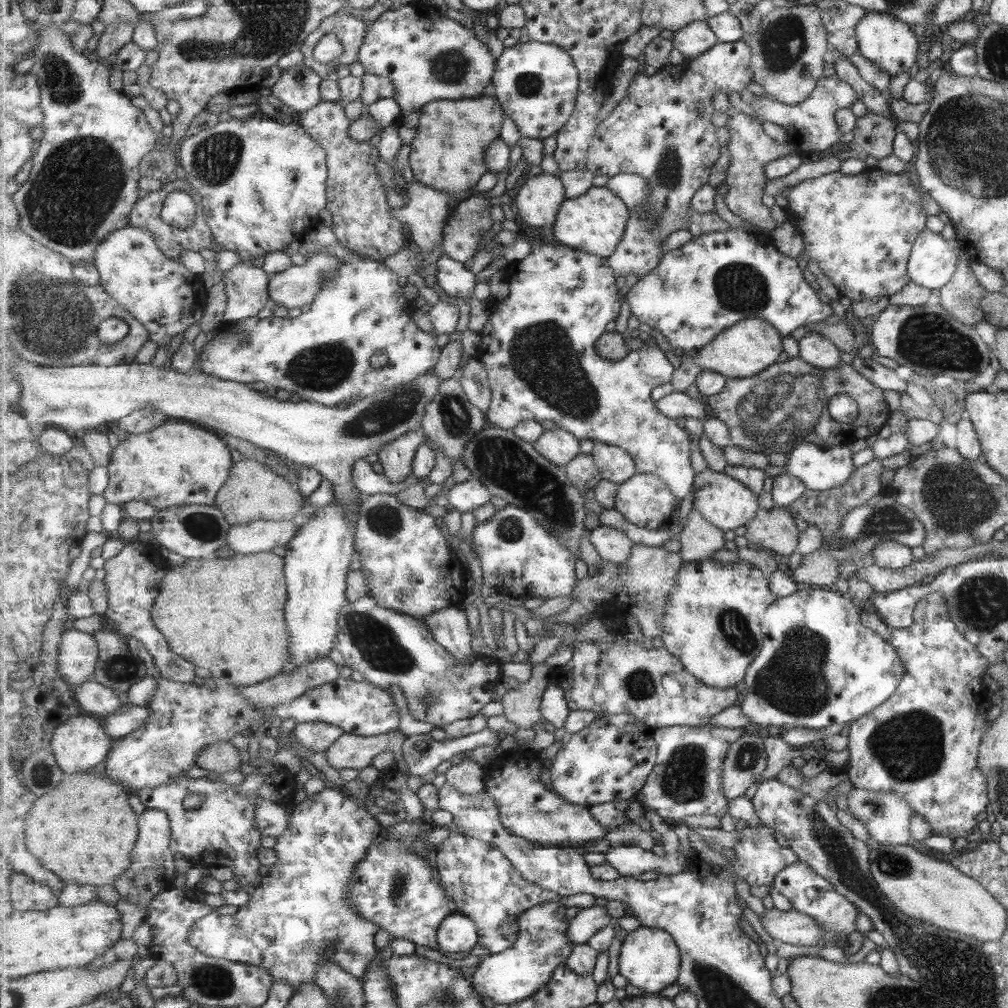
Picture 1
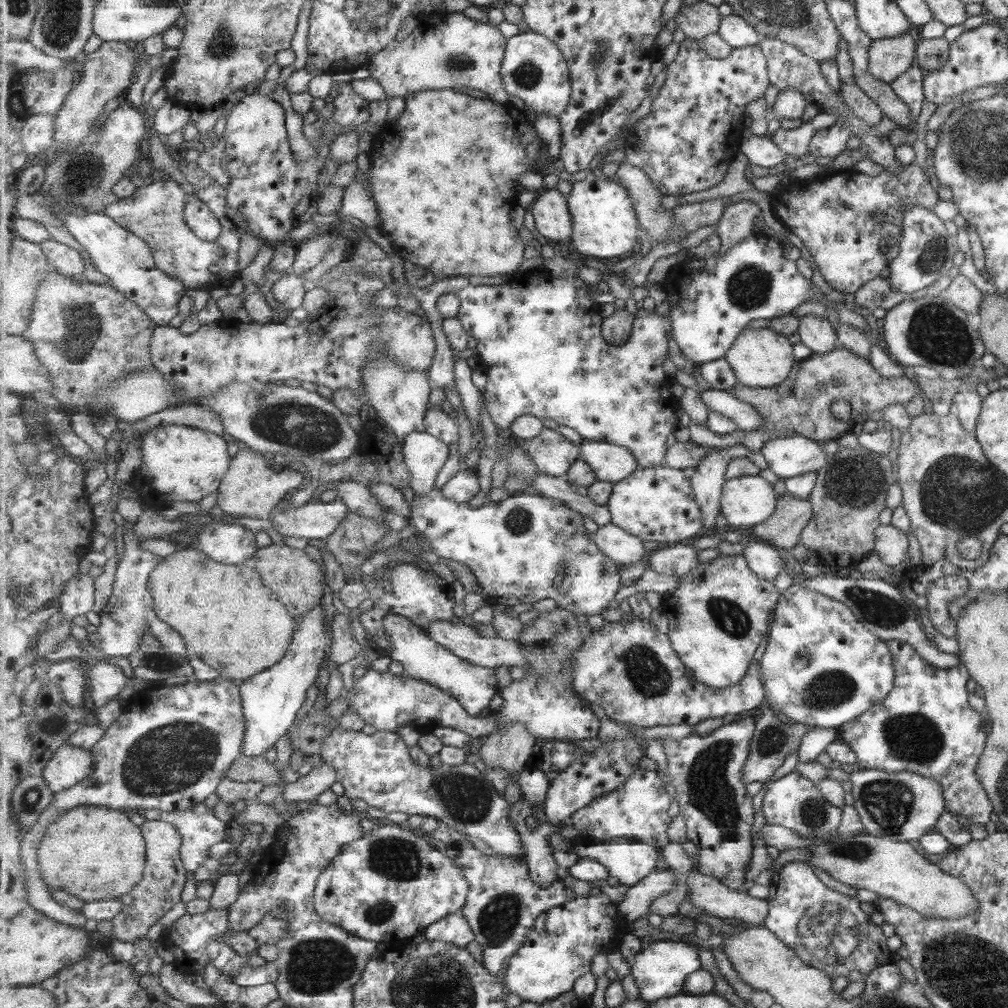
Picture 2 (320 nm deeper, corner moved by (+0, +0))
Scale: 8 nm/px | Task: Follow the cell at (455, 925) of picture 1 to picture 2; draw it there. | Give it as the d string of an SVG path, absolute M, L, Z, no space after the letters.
M461 912L446 916L427 927L424 936L430 941L445 941L459 948L465 948L467 944L476 940L476 934L470 922Z

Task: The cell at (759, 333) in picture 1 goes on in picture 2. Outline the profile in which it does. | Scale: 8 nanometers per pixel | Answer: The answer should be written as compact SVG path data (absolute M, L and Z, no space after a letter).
M766 328L745 329L742 335L736 339L733 348L729 350L725 358L733 367L738 376L738 382L751 388L771 388L783 384L794 370L795 354L793 344L787 336L783 336L774 330Z

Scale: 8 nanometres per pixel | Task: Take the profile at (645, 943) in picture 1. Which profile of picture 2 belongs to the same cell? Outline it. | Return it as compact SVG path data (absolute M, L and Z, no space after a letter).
M670 939L659 940L647 945L632 959L634 961L632 976L639 988L639 998L648 1002L683 994L688 976L701 970L701 966L703 966L699 960L699 950L695 945Z

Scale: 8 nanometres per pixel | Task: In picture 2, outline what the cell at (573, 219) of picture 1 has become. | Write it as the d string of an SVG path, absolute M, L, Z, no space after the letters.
M589 174L584 180L572 184L568 205L574 218L572 242L579 253L607 259L632 256L640 244L643 229L629 190L618 182L604 180L603 176Z

